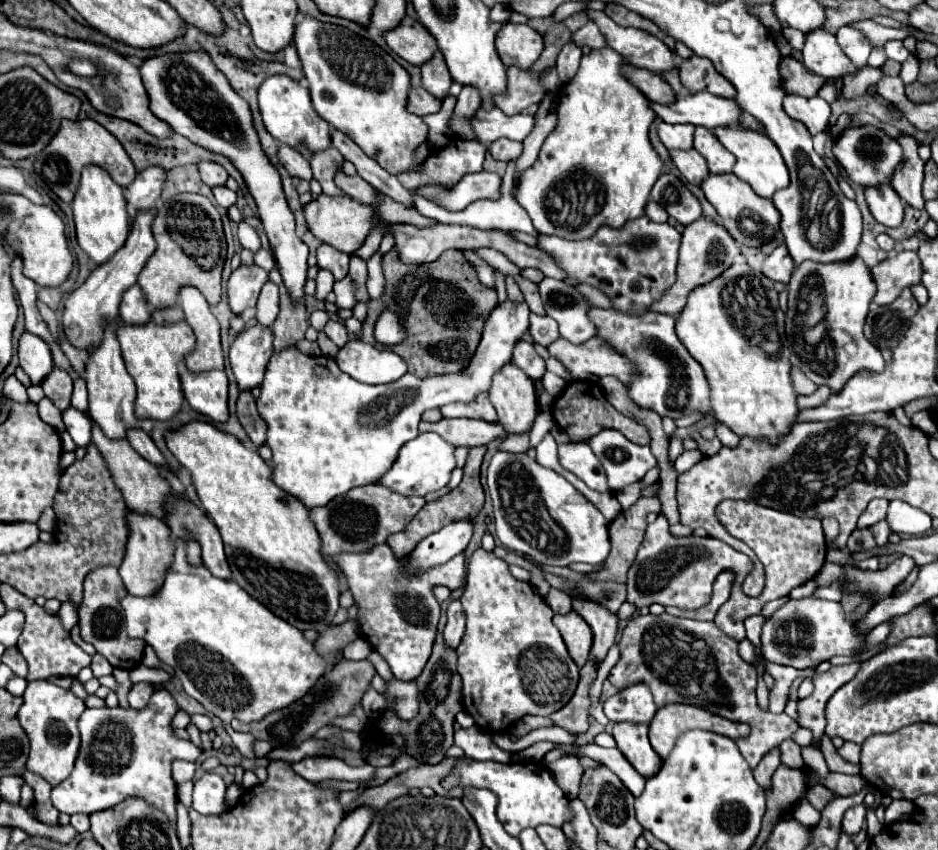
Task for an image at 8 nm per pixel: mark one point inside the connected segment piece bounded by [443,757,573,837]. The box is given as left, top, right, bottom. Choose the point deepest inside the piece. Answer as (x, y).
(528, 796)

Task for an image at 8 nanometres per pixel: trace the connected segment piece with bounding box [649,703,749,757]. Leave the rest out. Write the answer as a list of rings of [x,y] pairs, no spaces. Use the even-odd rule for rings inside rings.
[[[665,705],[657,709],[653,721],[649,723],[649,741],[651,747],[661,755],[667,757],[675,745],[675,739],[691,729],[705,729],[713,731],[731,739],[747,737],[749,725],[747,723],[733,723],[721,715],[713,715],[707,709],[693,707],[693,705]]]

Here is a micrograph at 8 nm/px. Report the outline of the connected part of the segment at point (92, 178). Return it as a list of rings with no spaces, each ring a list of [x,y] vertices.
[[[85,165],[81,171],[81,181],[75,191],[75,229],[79,247],[97,263],[105,263],[113,257],[117,249],[125,243],[127,233],[127,203],[123,197],[123,189],[111,179],[111,175],[97,167]]]

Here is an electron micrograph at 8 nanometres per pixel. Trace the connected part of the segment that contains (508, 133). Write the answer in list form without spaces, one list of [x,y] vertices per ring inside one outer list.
[[[495,107],[495,109],[479,109],[471,125],[483,145],[489,145],[501,137],[523,141],[535,127],[535,117],[523,113],[507,117],[499,107]]]

